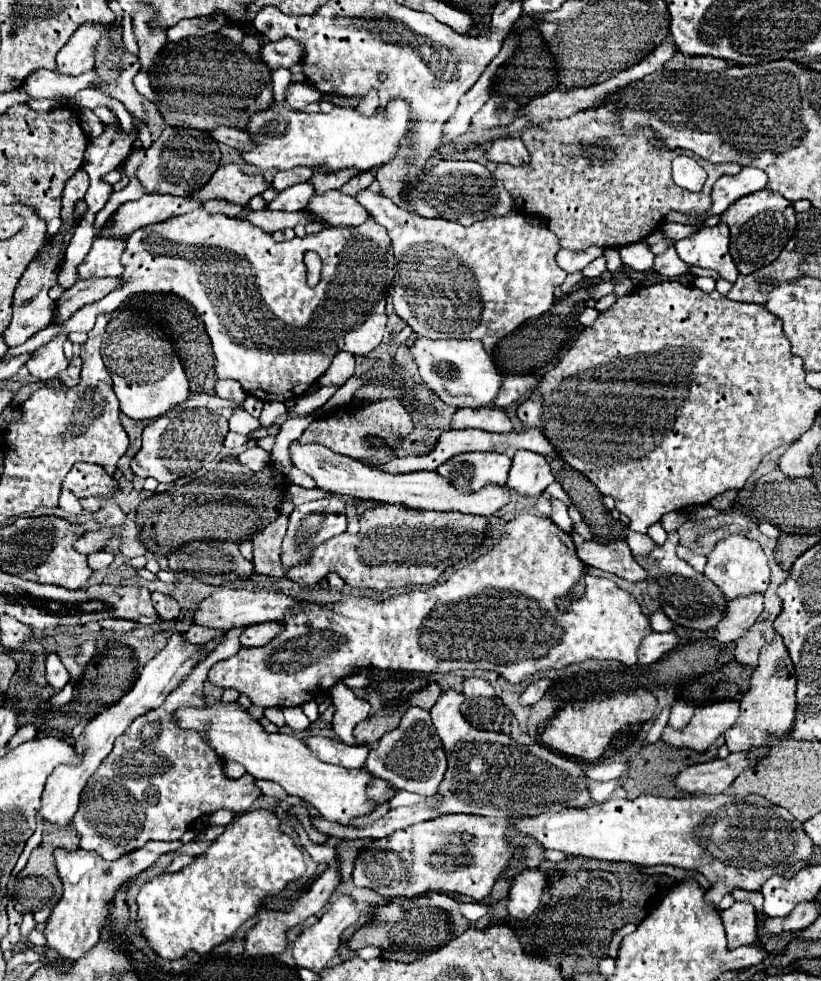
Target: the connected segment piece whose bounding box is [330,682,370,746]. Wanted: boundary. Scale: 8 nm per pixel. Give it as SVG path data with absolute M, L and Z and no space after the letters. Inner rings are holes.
M338 682L338 686L332 686L330 694L332 694L332 702L336 706L332 730L340 736L340 740L344 744L356 744L358 746L352 732L354 732L354 726L360 722L360 718L368 716L366 710L370 710L370 704L366 700L354 696L354 692L342 682Z

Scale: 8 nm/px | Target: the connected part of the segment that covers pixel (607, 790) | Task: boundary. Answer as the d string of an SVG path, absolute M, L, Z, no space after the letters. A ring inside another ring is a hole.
M586 778L586 782L590 784L588 790L590 790L590 794L592 794L592 798L594 798L596 802L606 802L608 796L620 786L618 780L610 780L610 782L592 782L592 780Z

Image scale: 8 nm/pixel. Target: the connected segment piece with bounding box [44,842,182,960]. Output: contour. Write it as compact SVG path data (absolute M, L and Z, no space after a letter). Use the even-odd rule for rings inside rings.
M146 842L142 848L132 850L130 854L124 854L118 860L104 860L100 854L90 852L90 850L78 850L72 854L56 854L56 870L64 886L64 894L60 902L52 908L52 914L48 918L44 936L46 936L46 946L54 948L60 958L70 958L78 960L82 954L86 954L88 948L92 948L98 938L100 930L106 920L106 904L110 902L112 894L116 888L136 874L144 872L150 868L162 854L166 852L176 852L180 850L180 842Z

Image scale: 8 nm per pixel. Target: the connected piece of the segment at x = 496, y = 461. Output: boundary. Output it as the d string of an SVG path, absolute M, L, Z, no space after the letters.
M496 452L460 454L456 456L456 462L462 462L464 490L480 490L486 484L504 484L510 470L510 458Z

